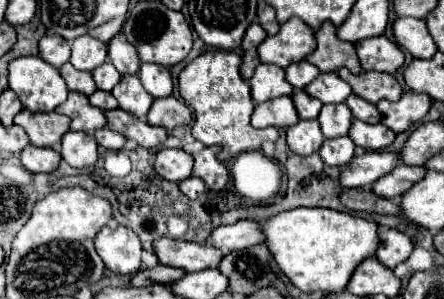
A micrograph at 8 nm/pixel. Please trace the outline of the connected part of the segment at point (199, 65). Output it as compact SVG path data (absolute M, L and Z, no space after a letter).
M207 50L195 60L191 60L179 74L179 94L187 106L193 108L193 138L203 142L205 146L221 146L227 150L231 158L241 152L261 150L263 140L275 142L279 138L277 128L269 126L265 130L255 130L249 122L253 114L253 98L249 82L245 82L239 74L241 58L235 52L227 50Z

